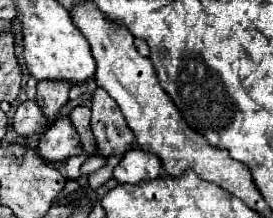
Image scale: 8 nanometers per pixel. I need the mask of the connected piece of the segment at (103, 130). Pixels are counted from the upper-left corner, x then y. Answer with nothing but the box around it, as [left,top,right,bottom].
[93,87,135,157]

